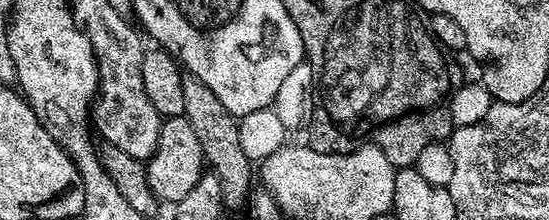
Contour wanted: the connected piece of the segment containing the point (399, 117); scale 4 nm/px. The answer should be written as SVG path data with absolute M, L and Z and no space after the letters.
M438 44L435 51L436 55L438 55L438 61L443 66L444 73L444 89L442 89L440 95L433 99L431 103L426 103L416 110L416 112L405 108L404 111L399 111L396 115L388 115L387 118L375 118L374 121L367 122L365 127L360 127L360 131L350 133L349 149L353 151L359 146L360 139L368 137L369 142L381 149L382 153L386 155L386 159L397 169L413 166L424 147L432 142L445 142L447 140L446 137L449 134L449 137L453 134L454 120L447 103L457 84L456 71L445 48Z

